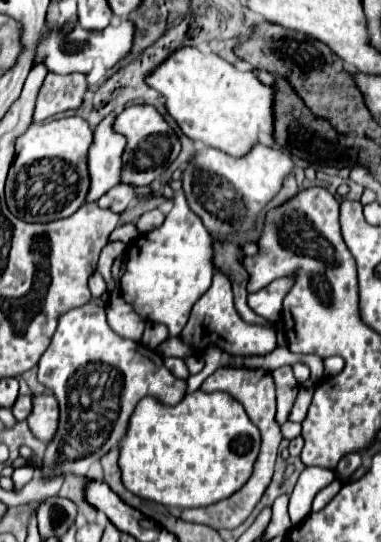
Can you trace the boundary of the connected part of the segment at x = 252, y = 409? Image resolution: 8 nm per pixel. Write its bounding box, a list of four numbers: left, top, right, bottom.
[201,366,283,468]

